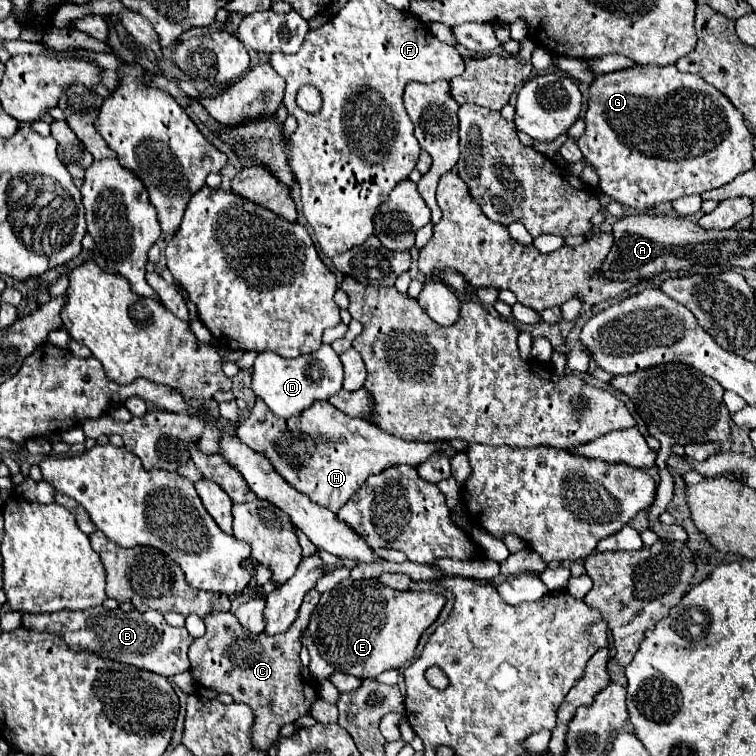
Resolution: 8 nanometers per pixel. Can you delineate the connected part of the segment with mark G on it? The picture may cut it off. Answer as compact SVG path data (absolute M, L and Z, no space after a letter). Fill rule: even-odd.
M670 64L670 66L634 66L634 68L610 72L610 74L600 74L590 86L590 100L588 100L588 110L586 110L584 120L586 120L586 132L578 140L578 146L584 154L584 160L596 168L596 172L600 176L598 186L602 188L604 194L612 196L612 200L632 206L636 210L648 210L650 206L664 202L664 200L672 202L686 194L702 194L706 190L720 188L724 184L730 184L738 174L742 174L754 166L754 162L752 162L752 130L746 124L746 120L742 118L742 114L738 112L738 108L720 90L706 84L706 80L702 80L700 76L694 76L694 74L678 72L678 68L674 64Z

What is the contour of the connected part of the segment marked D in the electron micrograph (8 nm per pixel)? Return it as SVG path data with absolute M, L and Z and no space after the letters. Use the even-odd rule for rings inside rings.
M322 344L316 352L300 358L282 358L274 352L260 352L252 372L252 392L260 398L276 416L292 418L318 400L330 400L330 396L342 390L344 370L338 354L330 344Z

